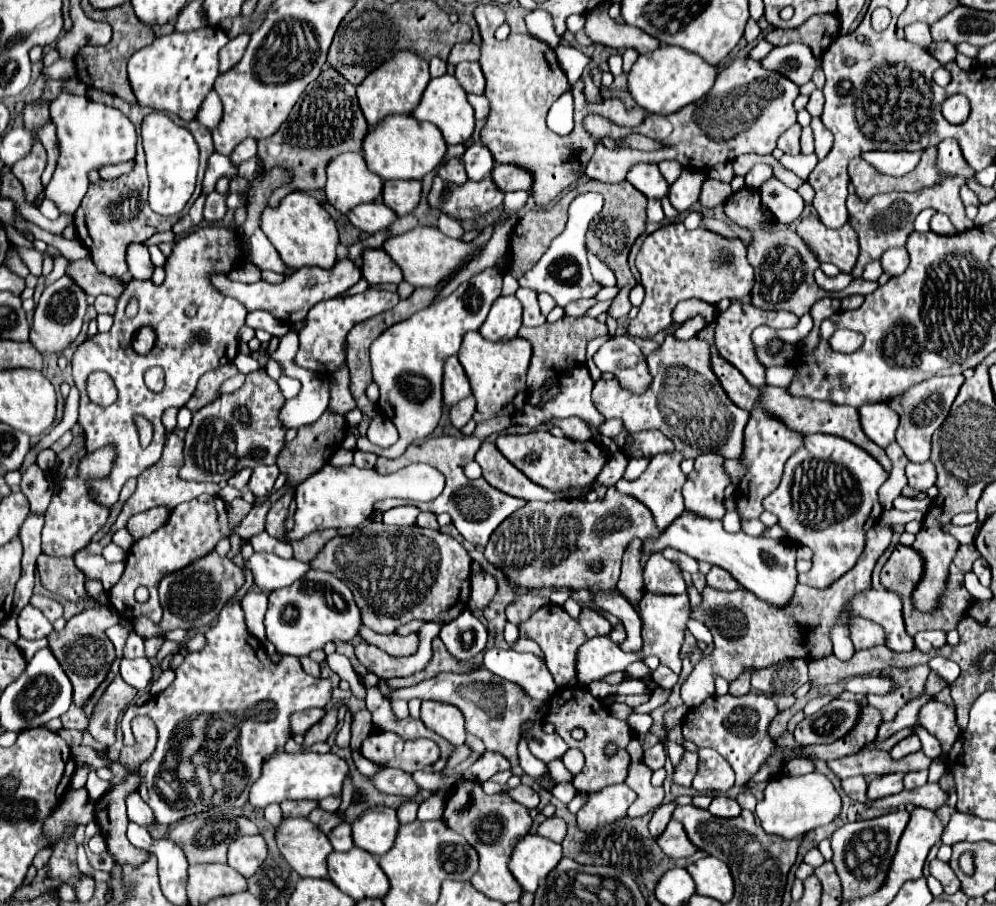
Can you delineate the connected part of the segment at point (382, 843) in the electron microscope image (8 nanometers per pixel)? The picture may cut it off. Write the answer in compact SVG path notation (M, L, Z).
M384 807L378 811L366 811L352 823L354 845L380 857L394 845L398 827L400 823L394 809Z

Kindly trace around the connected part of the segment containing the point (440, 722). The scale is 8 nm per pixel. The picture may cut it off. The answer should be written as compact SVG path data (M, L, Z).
M422 701L420 719L430 731L444 737L452 745L462 745L466 741L464 715L454 705L438 701Z

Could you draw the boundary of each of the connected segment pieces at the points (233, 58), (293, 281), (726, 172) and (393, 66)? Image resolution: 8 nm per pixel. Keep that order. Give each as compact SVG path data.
M238 35L234 39L230 39L222 49L220 49L220 73L226 73L228 69L232 69L244 55L246 45L250 41L250 35Z
M338 259L334 263L332 269L320 269L320 267L302 267L298 271L294 271L292 275L286 275L284 283L280 285L270 285L266 281L258 281L258 283L236 283L230 281L226 275L212 275L210 283L222 293L222 295L230 295L234 299L238 299L248 313L252 311L268 311L272 313L276 319L284 321L286 325L294 325L298 321L304 321L306 313L320 301L330 299L330 297L338 297L340 293L348 291L352 285L356 285L360 281L362 273L360 269L350 261L350 259Z
M718 163L710 169L708 177L712 179L718 179L718 181L724 181L724 183L730 183L732 177L734 177L734 171L732 171L732 163Z
M400 51L390 61L382 63L378 69L374 69L360 85L358 85L358 101L362 107L362 113L370 127L374 127L382 117L392 113L406 113L410 115L416 105L422 99L422 93L430 81L428 73L428 61L414 55L414 51Z

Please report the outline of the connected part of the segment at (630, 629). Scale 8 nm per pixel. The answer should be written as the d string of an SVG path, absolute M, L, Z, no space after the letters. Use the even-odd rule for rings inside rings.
M614 485L606 491L604 499L596 503L588 501L530 501L522 509L514 511L510 519L498 525L498 531L490 537L484 549L484 557L500 567L512 585L524 587L568 587L568 589L600 589L602 595L594 597L594 607L612 613L622 619L628 633L620 645L622 651L638 653L642 649L642 623L634 607L624 597L614 597L612 587L620 577L622 555L632 537L646 539L658 535L658 527L650 509L632 495L620 493ZM586 559L606 559L602 575L590 575L586 571Z

